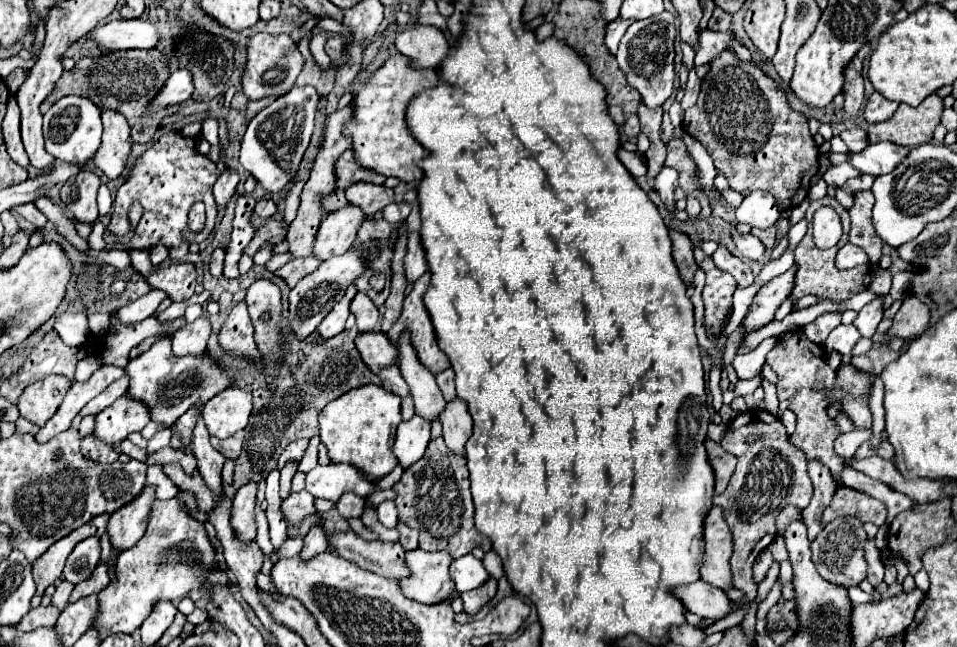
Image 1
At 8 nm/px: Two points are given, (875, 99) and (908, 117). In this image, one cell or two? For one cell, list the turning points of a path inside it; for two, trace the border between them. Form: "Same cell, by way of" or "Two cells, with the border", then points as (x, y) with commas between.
Two cells, with the border (870, 124), (880, 123), (886, 121), (887, 119), (890, 119), (895, 114), (895, 111), (897, 111), (900, 104)

